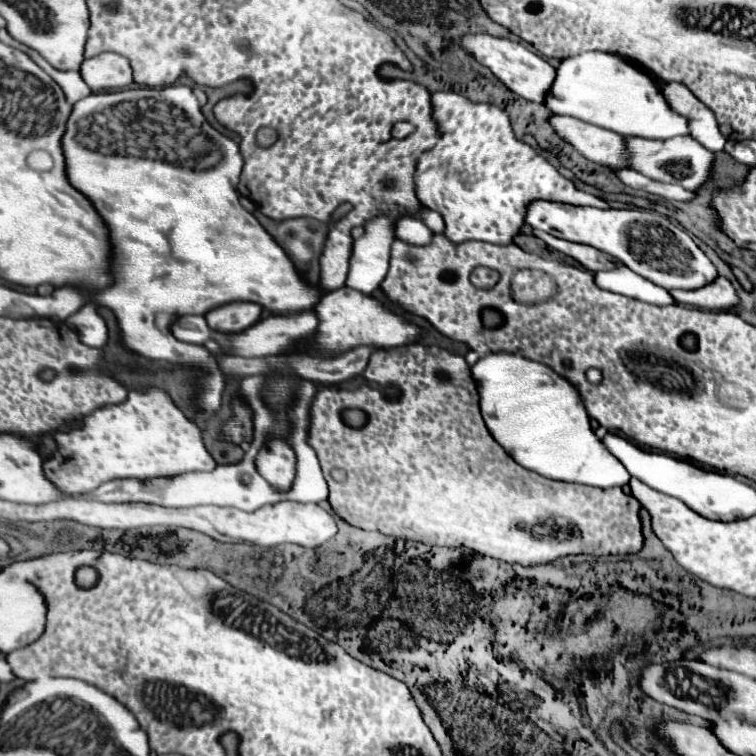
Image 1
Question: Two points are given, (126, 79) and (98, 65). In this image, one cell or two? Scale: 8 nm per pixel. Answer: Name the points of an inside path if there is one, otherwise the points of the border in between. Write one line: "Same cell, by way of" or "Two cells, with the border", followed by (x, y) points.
Same cell, by way of (113, 71)

